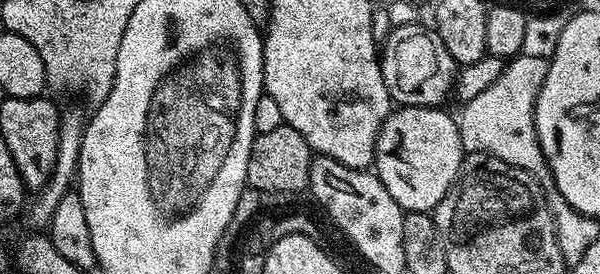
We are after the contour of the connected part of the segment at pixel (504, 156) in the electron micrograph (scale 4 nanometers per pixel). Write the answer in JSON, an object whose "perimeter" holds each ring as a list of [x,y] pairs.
{"perimeter":[[[544,55],[514,56],[506,63],[499,78],[495,78],[495,82],[483,90],[483,94],[475,94],[475,98],[464,101],[462,108],[465,109],[459,115],[462,149],[466,153],[485,152],[519,170],[530,172],[542,182],[548,181],[549,166],[535,130],[535,102],[547,78],[548,69],[549,61]]]}

